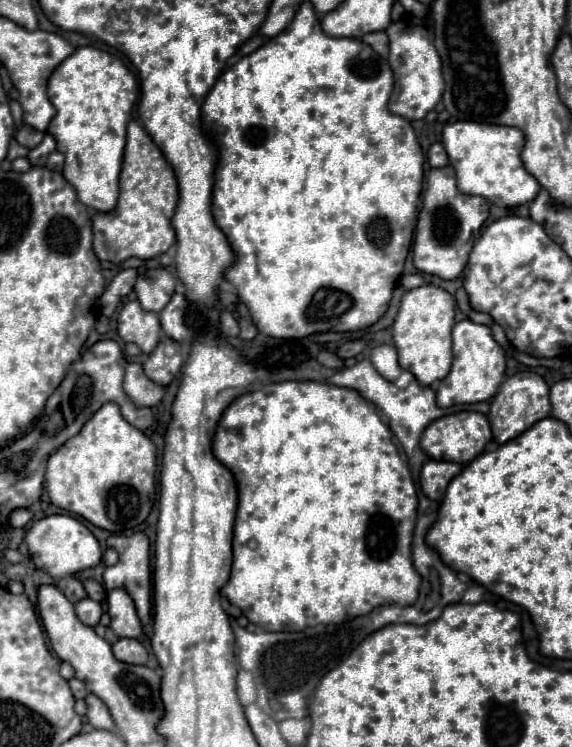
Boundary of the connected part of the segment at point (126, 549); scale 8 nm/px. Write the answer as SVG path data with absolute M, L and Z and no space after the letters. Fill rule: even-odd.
M133 533L133 535L111 535L107 539L107 545L113 547L119 553L119 561L113 567L107 567L103 573L105 589L125 589L129 597L133 597L137 615L143 625L151 621L151 567L149 567L149 545L145 533ZM147 575L149 575L149 587L147 587Z

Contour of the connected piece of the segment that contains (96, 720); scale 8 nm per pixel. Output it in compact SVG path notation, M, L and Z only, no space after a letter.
M89 693L85 697L87 703L87 719L95 729L107 729L107 731L115 731L115 723L111 719L111 713L107 709L107 705L93 693Z

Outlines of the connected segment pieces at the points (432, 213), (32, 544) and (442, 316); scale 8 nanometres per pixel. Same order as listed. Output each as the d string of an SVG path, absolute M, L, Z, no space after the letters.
M453 167L431 169L427 177L427 191L423 195L423 207L415 227L413 263L419 271L437 275L441 279L455 279L467 265L469 251L475 239L481 235L481 227L487 221L489 203L483 197L465 195L457 189Z
M71 515L43 517L31 525L31 529L25 535L25 541L27 541L29 555L35 563L35 567L41 571L47 571L71 603L77 603L79 599L86 597L82 582L73 578L73 575L81 569L89 569L89 567L99 565L103 551L101 551L97 539L93 537L93 533L79 519L75 519Z
M421 285L403 295L393 323L393 339L399 353L399 365L411 371L421 385L441 381L451 369L451 329L455 325L455 299L445 289Z

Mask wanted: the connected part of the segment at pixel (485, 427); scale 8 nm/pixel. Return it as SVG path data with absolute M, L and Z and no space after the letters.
M459 411L459 413L445 415L445 417L433 421L433 425L429 425L429 429L425 429L425 433L421 437L421 449L425 449L425 453L431 459L457 461L459 465L467 465L479 453L485 451L485 445L489 441L491 441L489 419L477 411Z

